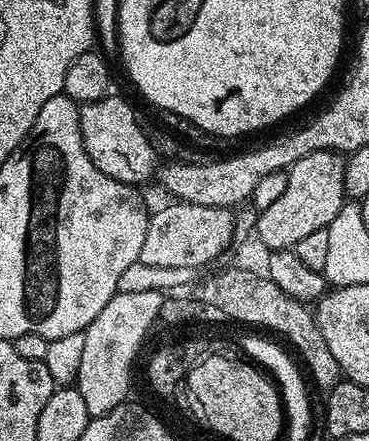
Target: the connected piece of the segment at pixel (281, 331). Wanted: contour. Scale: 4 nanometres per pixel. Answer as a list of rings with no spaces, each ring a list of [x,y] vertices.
[[[228,268],[225,272],[216,272],[213,276],[208,276],[199,285],[200,291],[198,296],[202,300],[210,303],[211,305],[218,306],[226,315],[229,321],[237,320],[240,324],[253,324],[253,329],[266,330],[262,328],[269,328],[272,333],[277,337],[285,336],[294,347],[300,351],[298,353],[299,359],[305,364],[308,363],[308,368],[312,371],[312,376],[316,379],[316,384],[321,390],[327,390],[333,388],[335,384],[340,383],[342,379],[342,373],[338,362],[334,362],[334,354],[330,354],[330,346],[326,346],[326,342],[322,338],[322,334],[318,330],[316,325],[316,317],[310,311],[307,303],[295,300],[290,294],[286,294],[282,289],[274,283],[273,280],[260,279],[256,276],[255,271],[249,270],[249,272],[243,272],[240,268]]]

